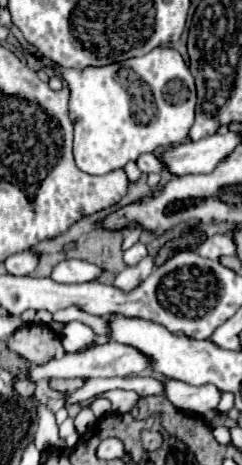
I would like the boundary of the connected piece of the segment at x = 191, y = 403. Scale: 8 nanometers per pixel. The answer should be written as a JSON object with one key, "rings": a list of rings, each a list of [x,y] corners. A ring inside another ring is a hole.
{"rings":[[[165,378],[161,380],[161,384],[163,384],[163,396],[169,398],[169,402],[175,408],[181,408],[187,412],[189,410],[197,414],[213,412],[221,398],[221,392],[217,392],[217,388],[213,388],[211,384],[189,386],[175,378]]]}

